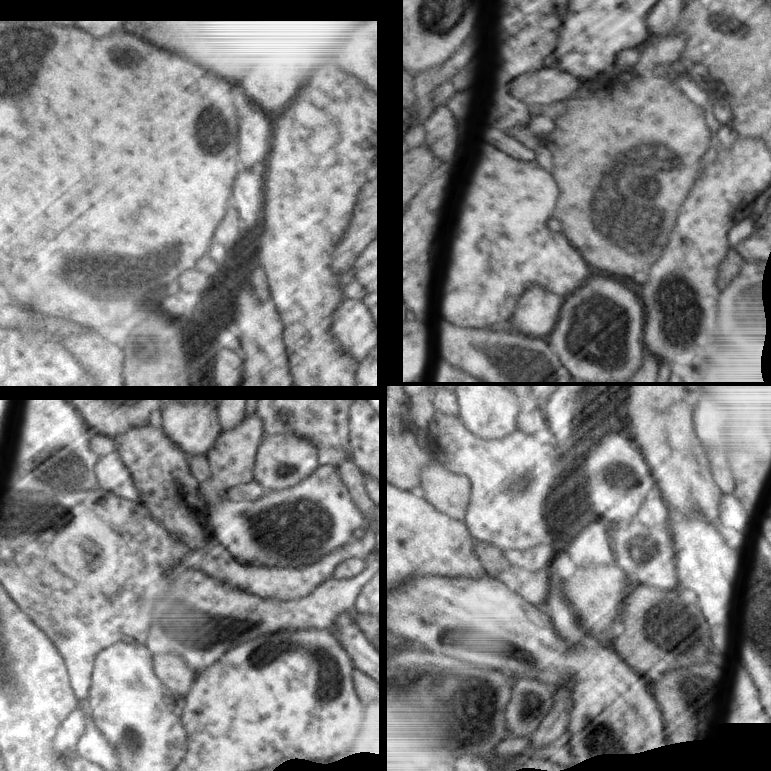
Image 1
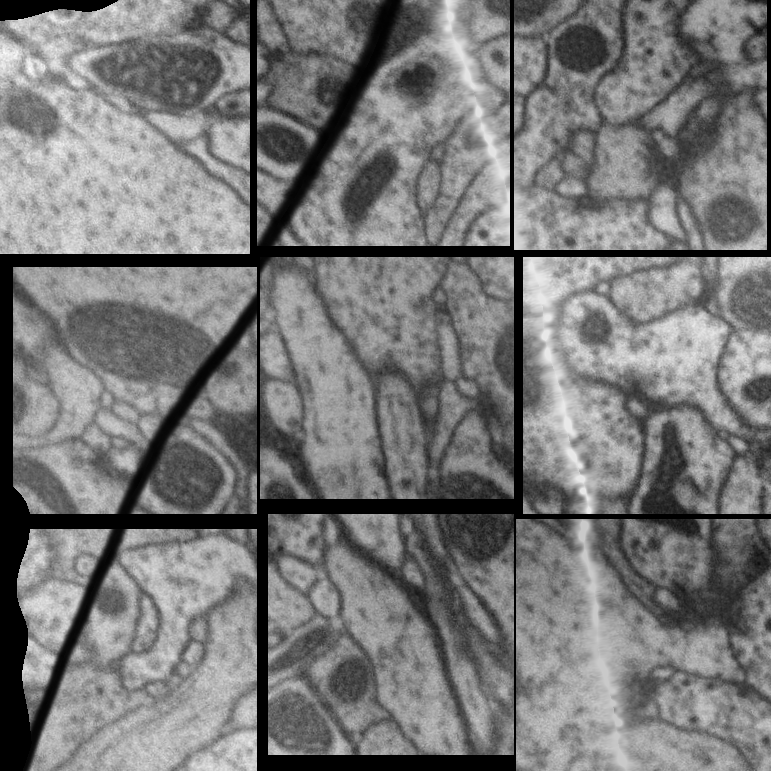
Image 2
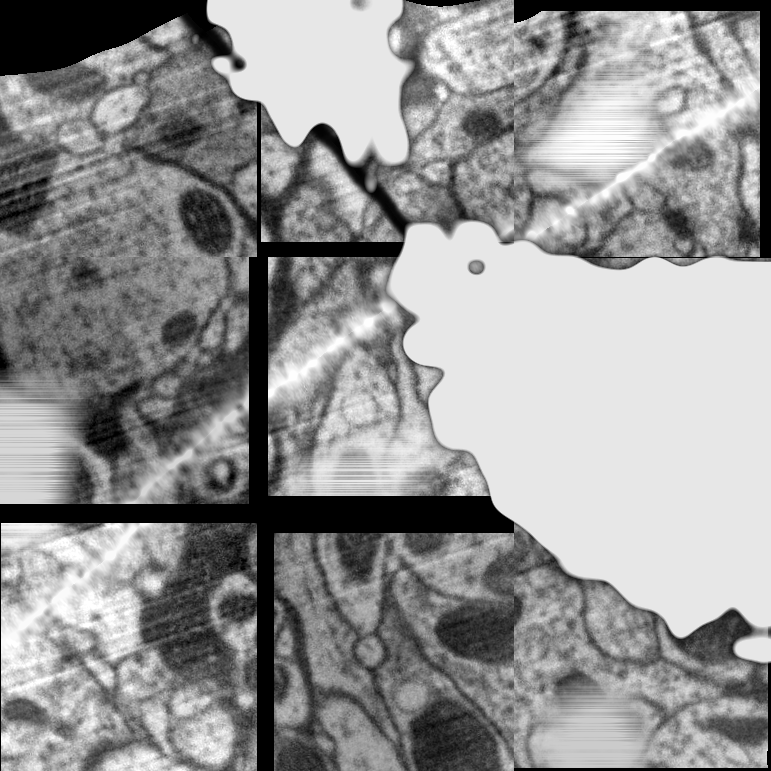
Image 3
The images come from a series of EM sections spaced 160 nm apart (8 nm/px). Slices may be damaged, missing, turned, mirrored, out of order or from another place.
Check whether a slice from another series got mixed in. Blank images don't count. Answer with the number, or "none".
none

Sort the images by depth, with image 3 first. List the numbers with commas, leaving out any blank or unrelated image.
3, 1, 2

